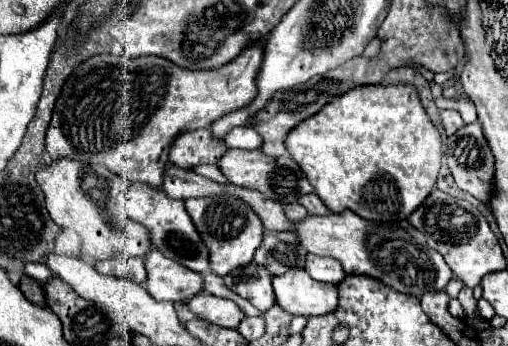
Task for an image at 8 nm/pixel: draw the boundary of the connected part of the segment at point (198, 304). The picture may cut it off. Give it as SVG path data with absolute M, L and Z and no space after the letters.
M199 293L187 305L199 319L209 321L219 327L237 329L239 323L245 319L245 313L237 303L233 303L229 299L215 297L211 293Z

